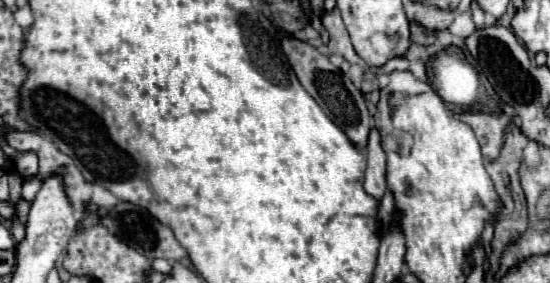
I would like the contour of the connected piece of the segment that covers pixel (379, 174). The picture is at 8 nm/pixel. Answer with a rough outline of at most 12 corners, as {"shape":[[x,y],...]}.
{"shape":[[377,128],[365,154],[365,192],[381,200],[387,190],[385,160]]}

